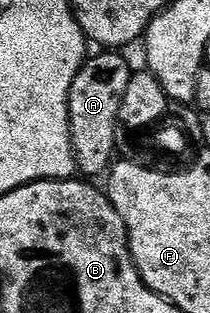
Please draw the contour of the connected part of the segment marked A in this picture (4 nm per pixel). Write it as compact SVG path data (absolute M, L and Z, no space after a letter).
M97 51L94 57L92 54L86 60L71 83L69 130L73 154L82 174L104 174L117 153L119 107L123 103L123 94L127 92L127 83L131 76L131 68L129 69L128 63L120 57L121 55L117 51Z

